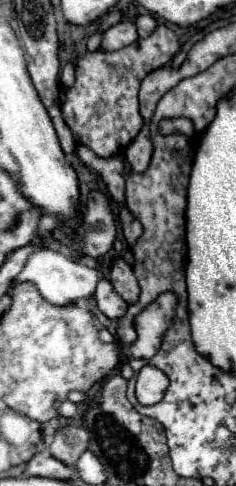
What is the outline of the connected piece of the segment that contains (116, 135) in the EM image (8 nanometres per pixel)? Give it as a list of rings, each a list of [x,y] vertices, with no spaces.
[[[158,25],[146,39],[138,39],[128,47],[112,53],[86,53],[78,59],[76,81],[66,91],[64,121],[70,127],[76,143],[90,147],[98,157],[114,157],[122,153],[138,135],[142,117],[138,113],[138,89],[140,81],[154,69],[172,61],[180,43],[172,29]]]

